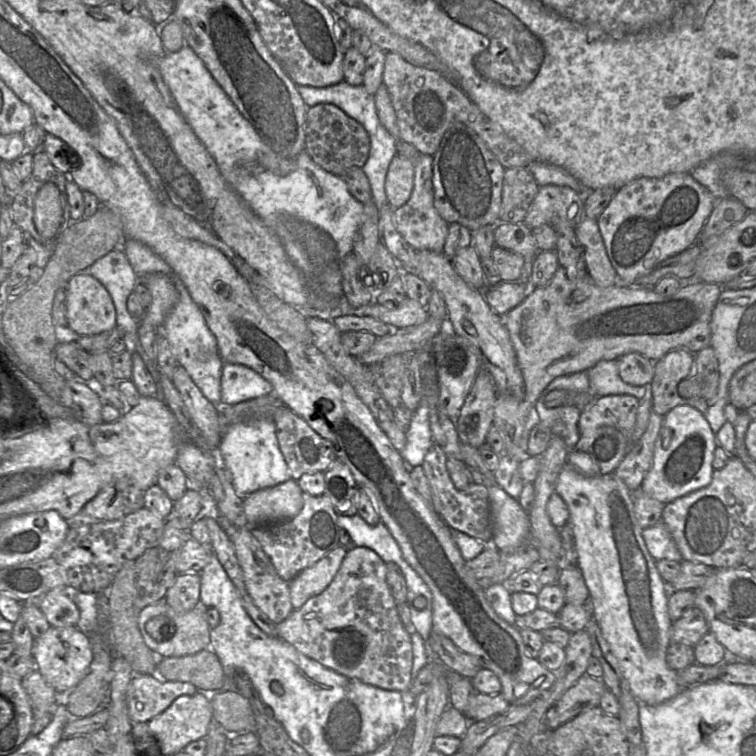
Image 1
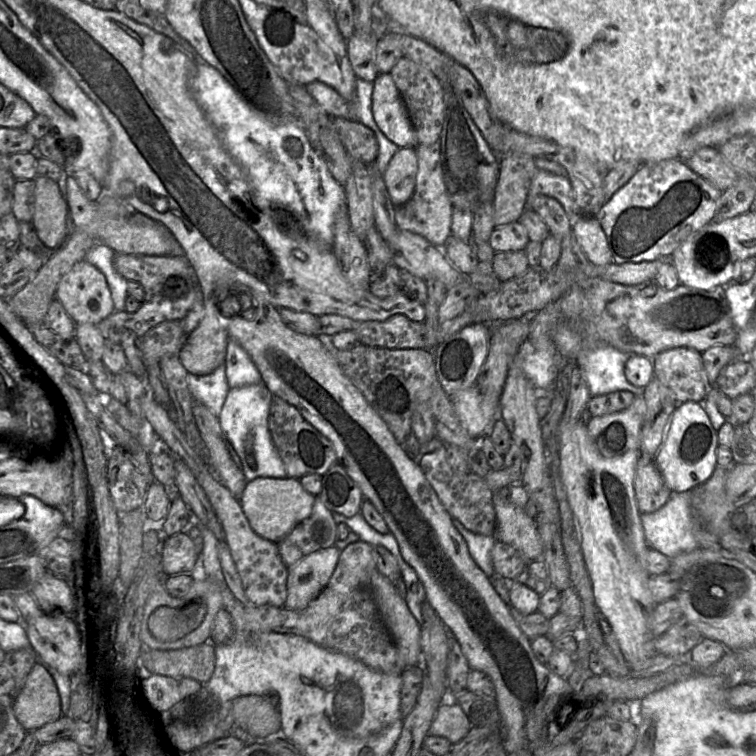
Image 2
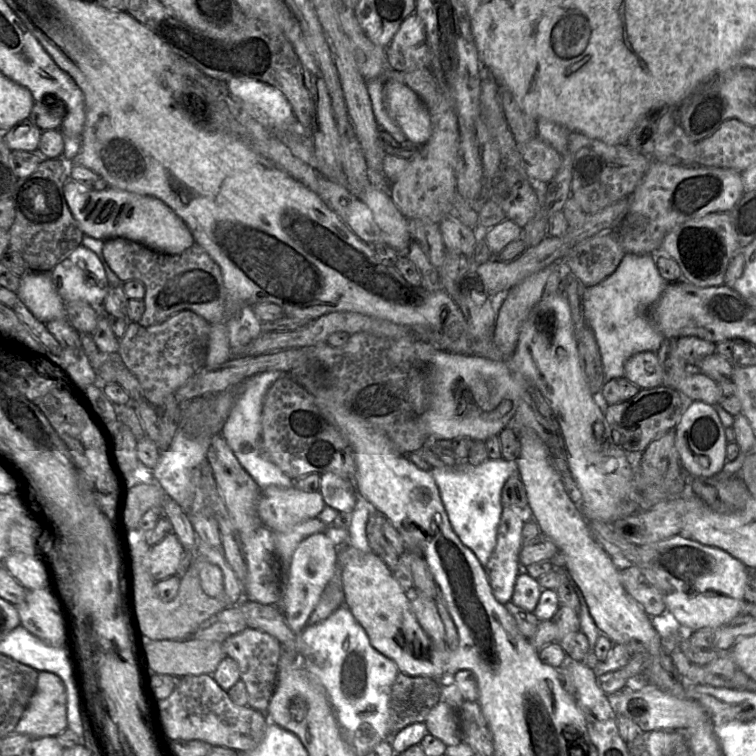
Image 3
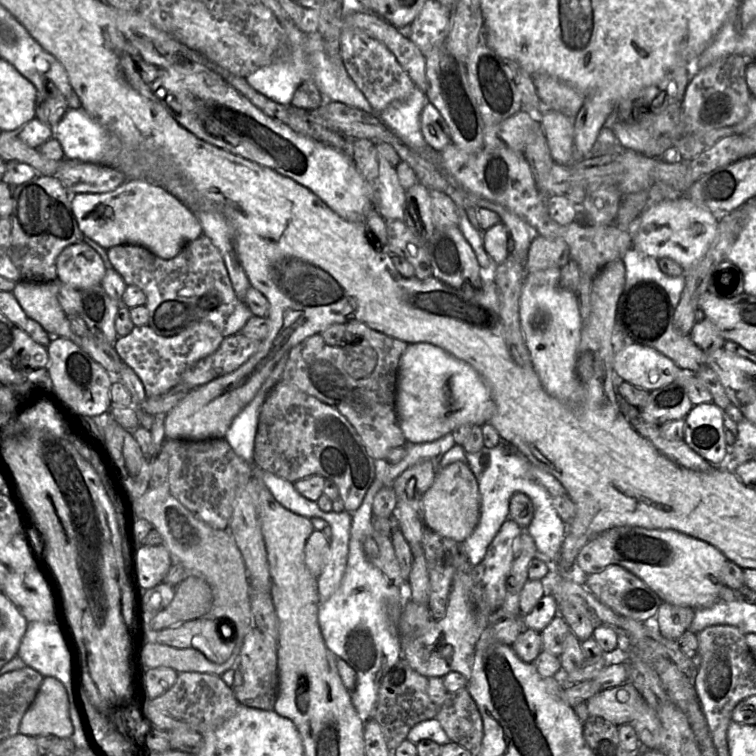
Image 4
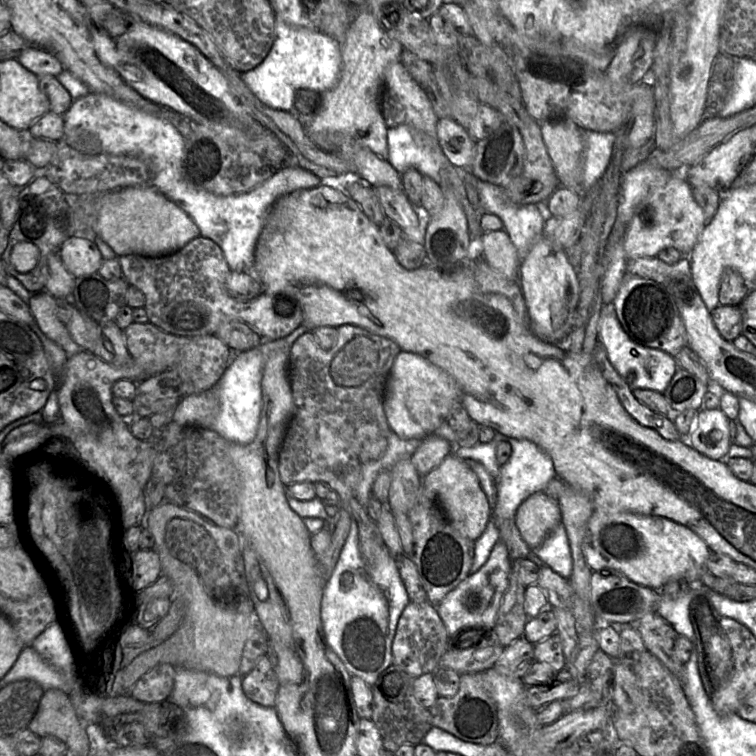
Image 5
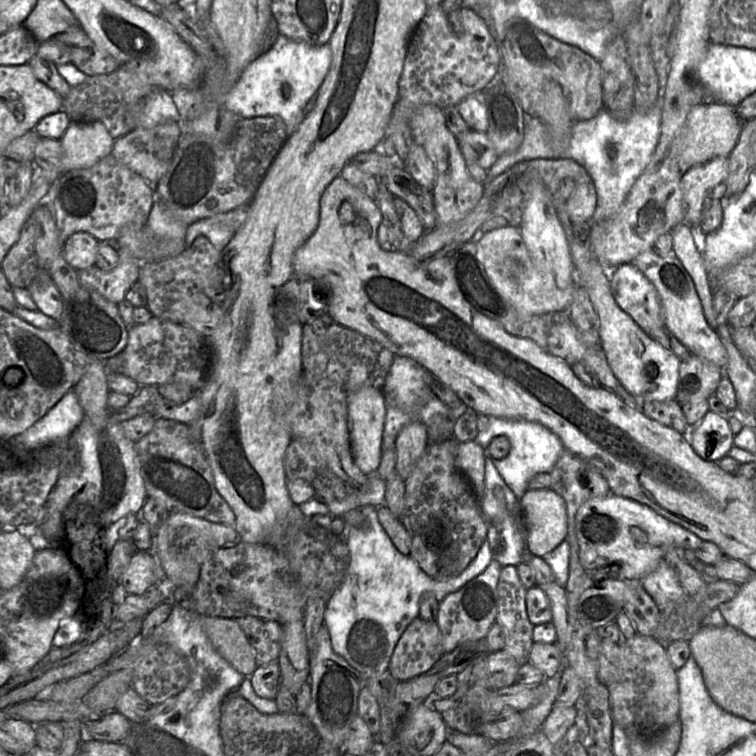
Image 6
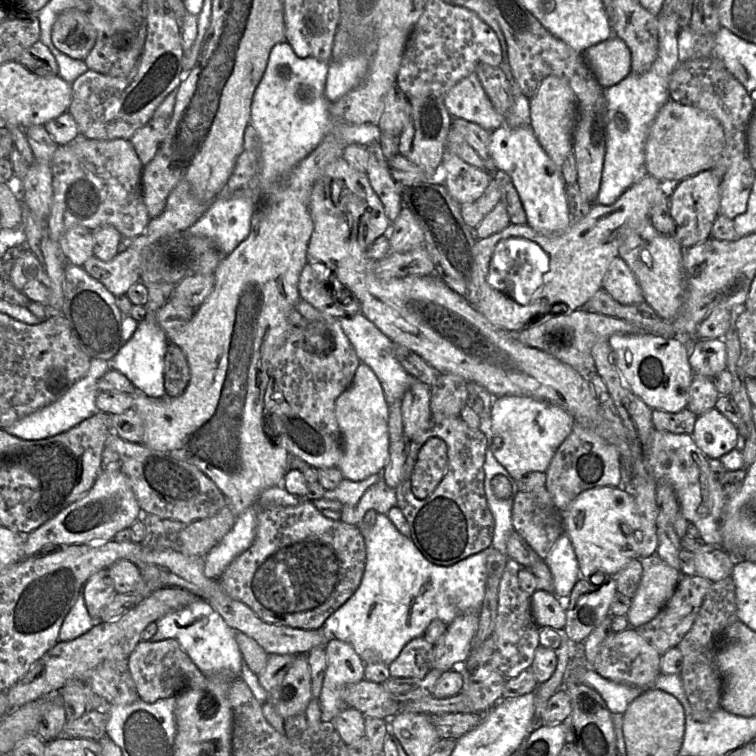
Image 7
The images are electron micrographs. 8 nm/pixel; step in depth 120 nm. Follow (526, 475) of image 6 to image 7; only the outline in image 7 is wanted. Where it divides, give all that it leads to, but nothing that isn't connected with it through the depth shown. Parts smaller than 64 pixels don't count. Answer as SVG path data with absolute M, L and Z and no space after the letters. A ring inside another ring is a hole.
M517 395L495 398L490 417L493 436L501 436L505 444L497 450L492 446L492 440L487 440L487 448L493 449L496 460L516 481L528 472L546 472L556 450L572 432L575 424L572 415L564 408Z

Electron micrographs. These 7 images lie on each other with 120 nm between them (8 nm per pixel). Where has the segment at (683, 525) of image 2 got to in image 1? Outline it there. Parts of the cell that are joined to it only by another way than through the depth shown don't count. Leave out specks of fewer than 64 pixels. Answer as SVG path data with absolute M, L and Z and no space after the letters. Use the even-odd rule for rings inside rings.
M662 520L644 529L643 538L649 553L655 561L662 559L683 561L675 541Z

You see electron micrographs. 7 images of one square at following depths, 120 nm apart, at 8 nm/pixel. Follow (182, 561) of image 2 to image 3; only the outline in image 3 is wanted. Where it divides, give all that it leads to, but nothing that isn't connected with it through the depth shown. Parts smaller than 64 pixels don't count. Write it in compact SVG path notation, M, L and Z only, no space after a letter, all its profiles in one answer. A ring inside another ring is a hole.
M174 533L151 546L148 552L148 567L152 578L158 582L178 575L184 552L185 548Z

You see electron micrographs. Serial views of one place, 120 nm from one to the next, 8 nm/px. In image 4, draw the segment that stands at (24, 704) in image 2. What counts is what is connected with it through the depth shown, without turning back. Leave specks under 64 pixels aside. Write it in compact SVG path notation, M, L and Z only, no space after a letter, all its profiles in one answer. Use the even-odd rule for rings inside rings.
M43 678L35 700L20 722L19 733L71 739L73 725L69 717L68 694L59 680Z

